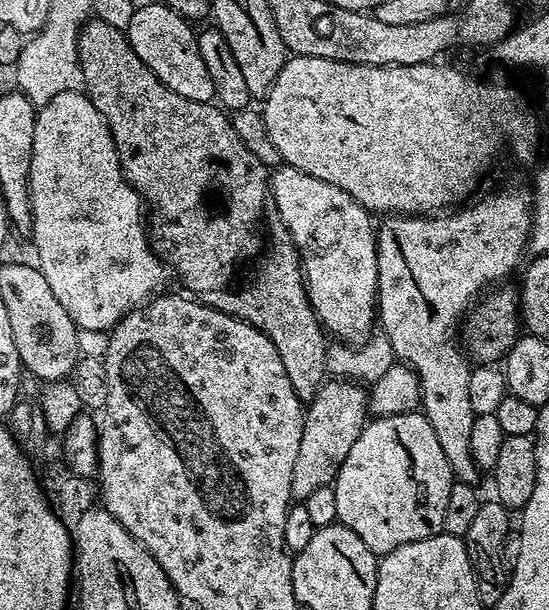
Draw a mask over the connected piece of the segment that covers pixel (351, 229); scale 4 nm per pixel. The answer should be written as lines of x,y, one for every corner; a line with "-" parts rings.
275,167
270,191
298,246
310,304
323,329
331,337
365,341
375,331
378,307
378,242
371,213
340,186
320,182
299,168

